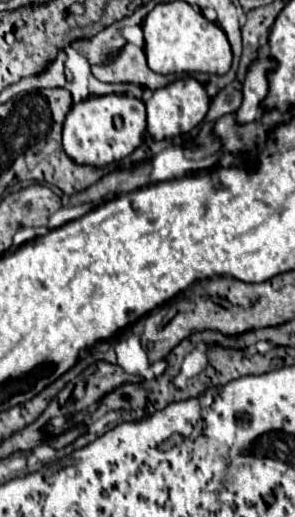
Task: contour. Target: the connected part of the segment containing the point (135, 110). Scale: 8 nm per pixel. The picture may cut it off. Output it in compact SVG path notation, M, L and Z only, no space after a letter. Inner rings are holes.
M105 95L89 97L71 107L63 125L63 149L79 165L103 169L115 161L131 155L141 143L145 133L145 103L135 97Z

